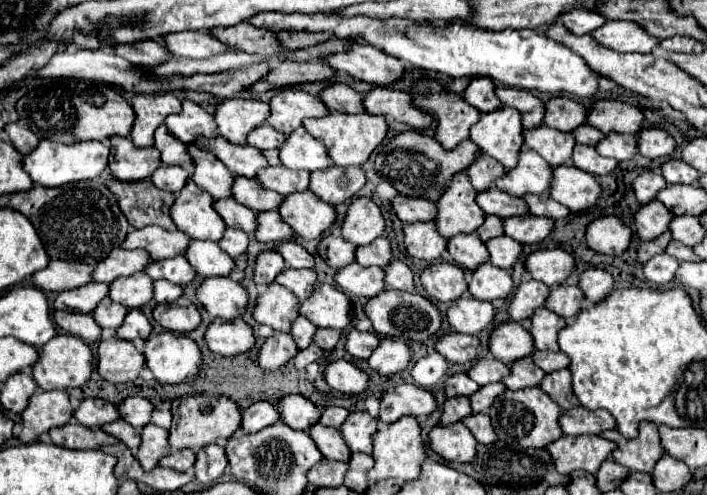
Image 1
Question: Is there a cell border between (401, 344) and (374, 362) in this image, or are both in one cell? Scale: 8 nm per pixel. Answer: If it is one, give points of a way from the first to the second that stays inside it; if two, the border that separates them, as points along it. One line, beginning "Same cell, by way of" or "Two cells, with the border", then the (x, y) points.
Same cell, by way of (386, 351)

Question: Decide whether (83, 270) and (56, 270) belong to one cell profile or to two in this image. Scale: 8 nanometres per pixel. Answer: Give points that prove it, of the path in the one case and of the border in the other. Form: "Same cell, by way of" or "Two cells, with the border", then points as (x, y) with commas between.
Same cell, by way of (70, 269)

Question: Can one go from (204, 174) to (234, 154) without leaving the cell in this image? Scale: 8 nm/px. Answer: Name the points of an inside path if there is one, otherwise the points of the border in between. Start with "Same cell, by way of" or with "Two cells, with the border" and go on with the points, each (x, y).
Two cells, with the border (208, 150), (213, 151), (217, 159), (223, 165), (226, 165), (227, 169), (232, 171), (234, 175)

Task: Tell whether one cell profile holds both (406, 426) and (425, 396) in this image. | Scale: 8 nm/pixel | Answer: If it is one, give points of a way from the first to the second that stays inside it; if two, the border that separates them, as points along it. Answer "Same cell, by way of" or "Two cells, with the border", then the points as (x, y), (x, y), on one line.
Two cells, with the border (390, 424), (394, 423), (395, 421), (397, 421), (397, 419), (400, 419), (404, 416), (411, 416), (420, 419)

